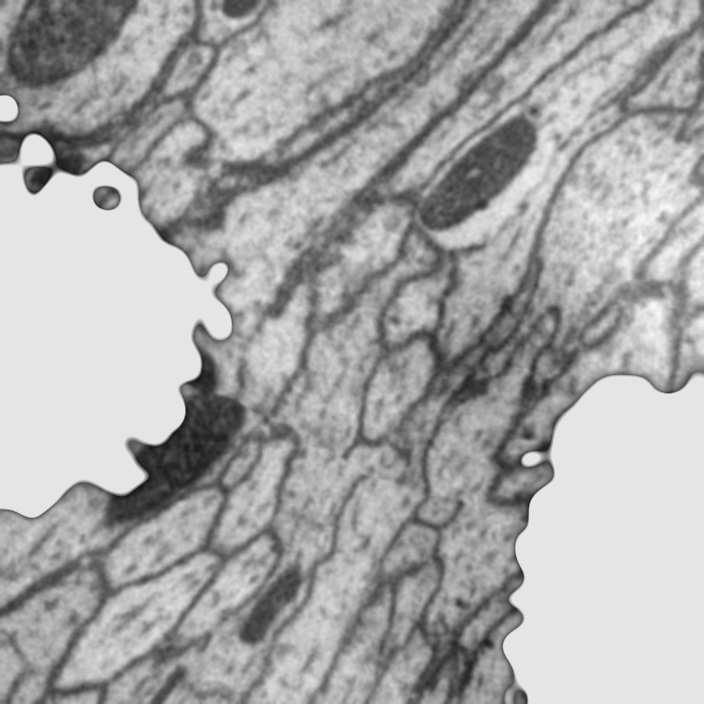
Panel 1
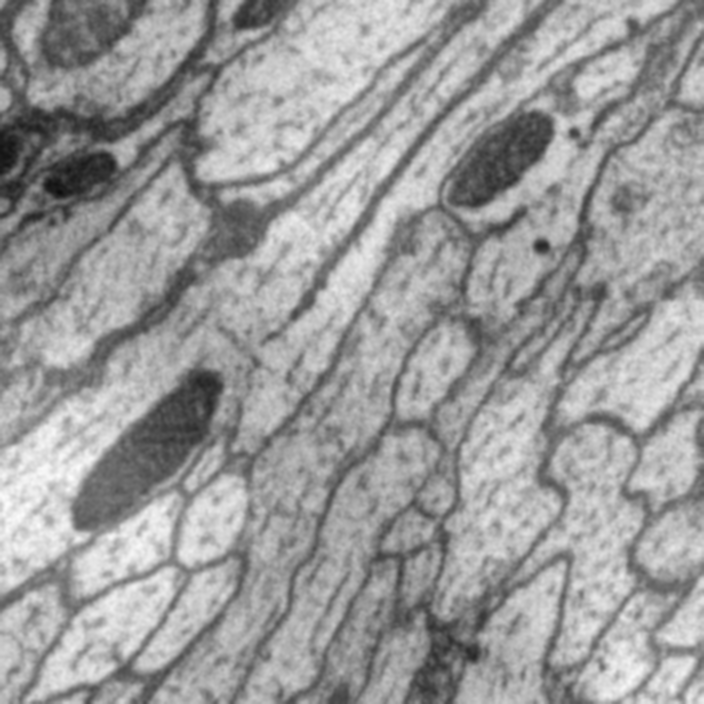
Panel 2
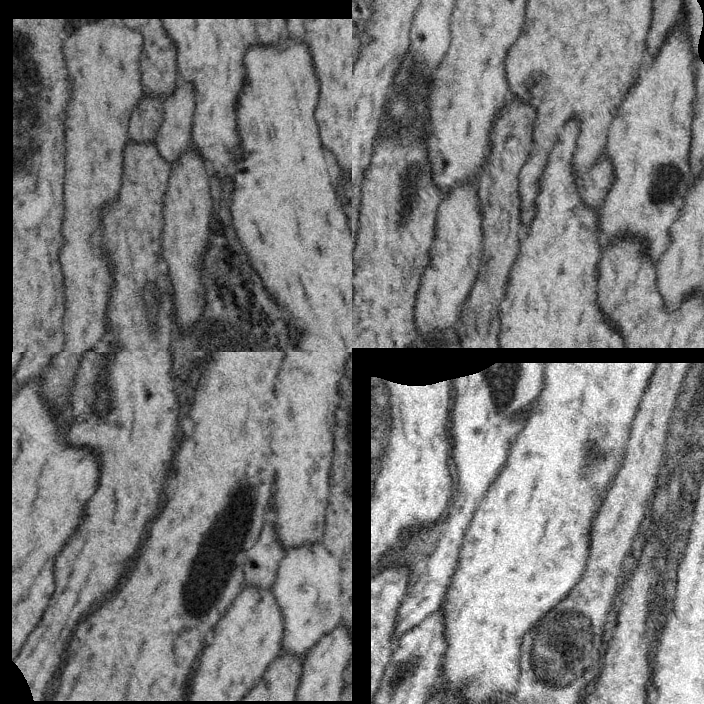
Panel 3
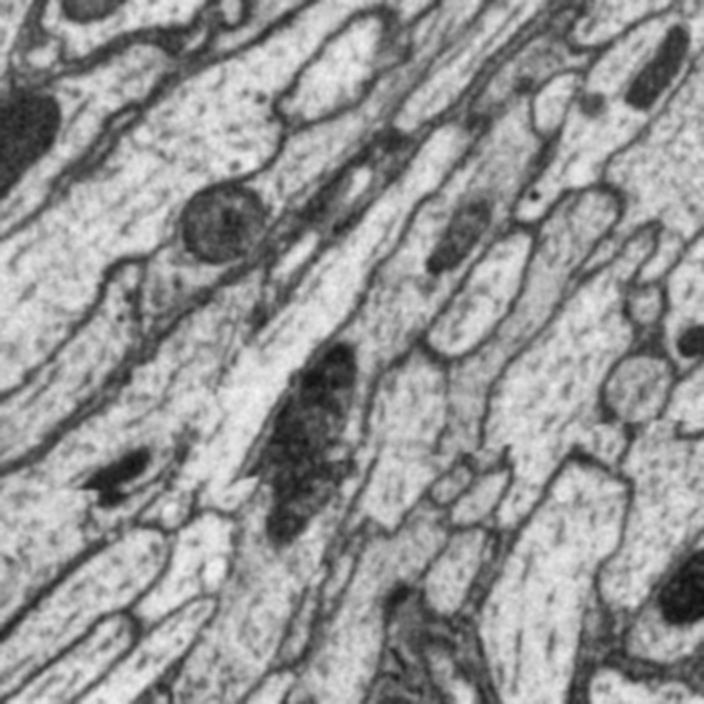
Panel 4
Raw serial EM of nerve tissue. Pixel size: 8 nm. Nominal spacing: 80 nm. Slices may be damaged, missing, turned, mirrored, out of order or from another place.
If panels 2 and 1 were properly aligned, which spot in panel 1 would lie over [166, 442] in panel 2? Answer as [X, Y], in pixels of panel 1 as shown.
[195, 448]

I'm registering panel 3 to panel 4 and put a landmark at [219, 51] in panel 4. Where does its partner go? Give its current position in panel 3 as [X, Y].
[482, 495]

